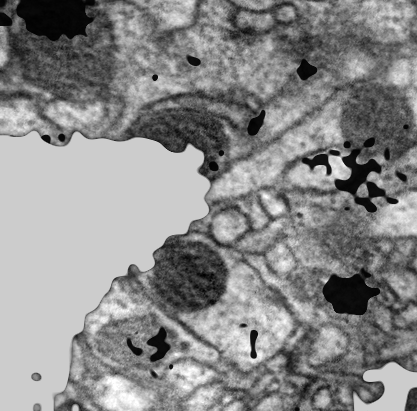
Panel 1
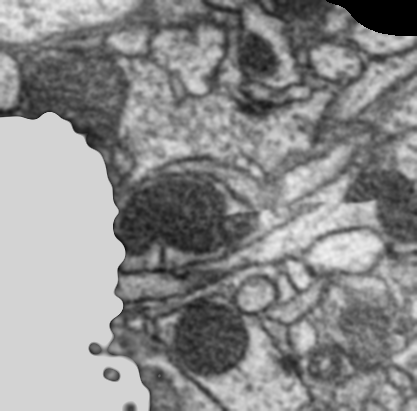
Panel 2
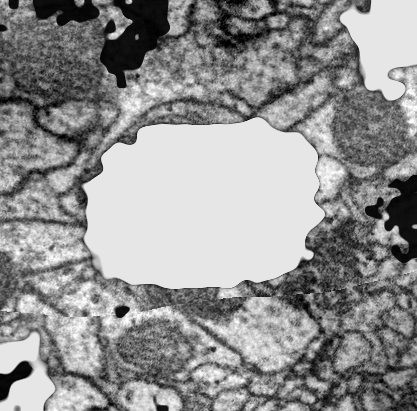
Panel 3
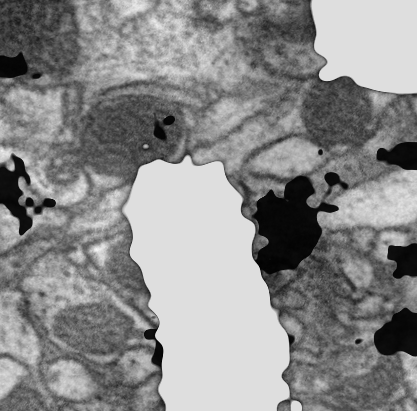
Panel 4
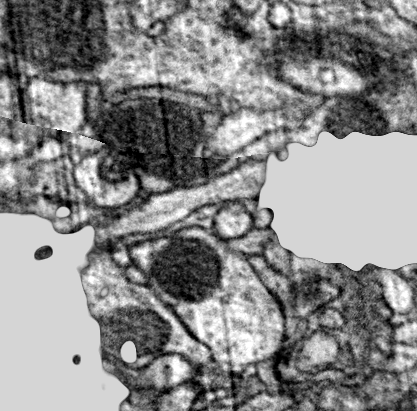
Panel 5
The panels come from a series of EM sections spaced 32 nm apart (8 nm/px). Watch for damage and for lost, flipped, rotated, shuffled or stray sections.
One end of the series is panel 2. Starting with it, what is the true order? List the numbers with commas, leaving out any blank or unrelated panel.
2, 3, 1, 4, 5

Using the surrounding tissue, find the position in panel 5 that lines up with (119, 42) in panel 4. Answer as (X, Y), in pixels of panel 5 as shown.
(145, 43)

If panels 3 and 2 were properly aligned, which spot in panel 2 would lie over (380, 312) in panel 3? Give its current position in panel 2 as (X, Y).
(373, 387)

